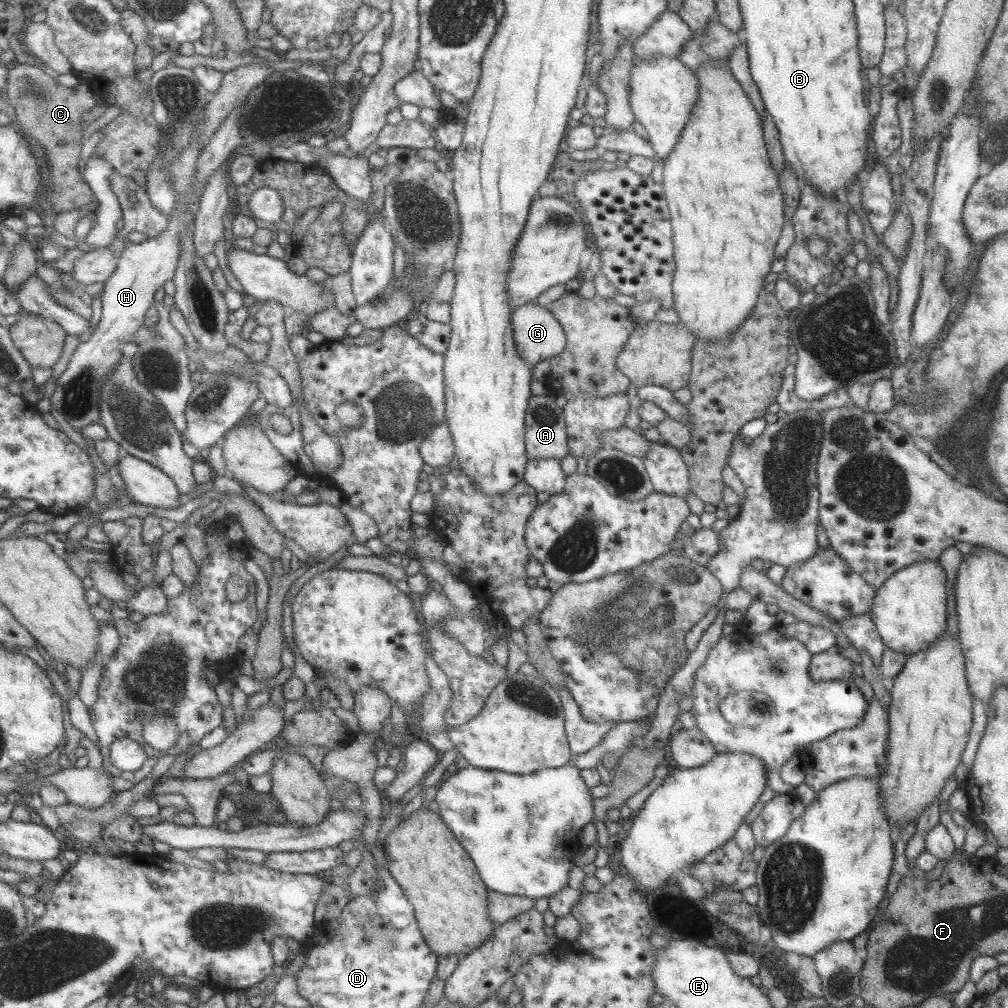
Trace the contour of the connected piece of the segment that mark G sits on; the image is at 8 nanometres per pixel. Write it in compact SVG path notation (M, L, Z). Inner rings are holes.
M527 301L527 303L520 304L513 310L510 319L518 355L527 361L529 366L535 366L535 363L540 360L550 359L564 349L566 345L565 333L547 307Z

